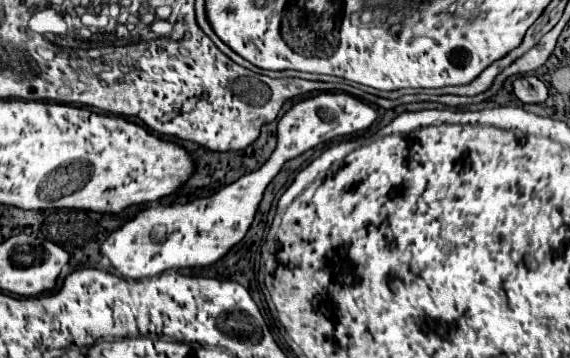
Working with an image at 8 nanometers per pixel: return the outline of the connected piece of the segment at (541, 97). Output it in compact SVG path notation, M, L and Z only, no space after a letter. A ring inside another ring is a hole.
M521 76L513 82L515 96L527 104L541 104L547 100L547 86L535 76Z

